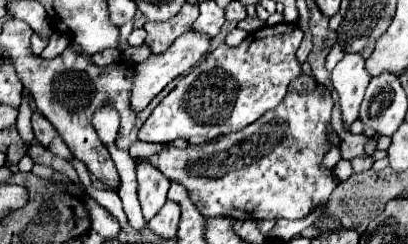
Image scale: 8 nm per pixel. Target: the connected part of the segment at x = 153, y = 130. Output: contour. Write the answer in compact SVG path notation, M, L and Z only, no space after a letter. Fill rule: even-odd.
M280 23L280 25L264 25L258 31L252 31L238 47L230 47L222 43L214 49L200 65L192 67L188 75L184 75L178 85L156 105L152 115L142 125L138 139L152 143L172 143L182 137L188 143L204 143L218 135L240 131L246 125L260 119L266 111L278 107L284 101L286 87L294 77L302 75L302 65L296 61L296 51L302 43L302 31L298 25Z

